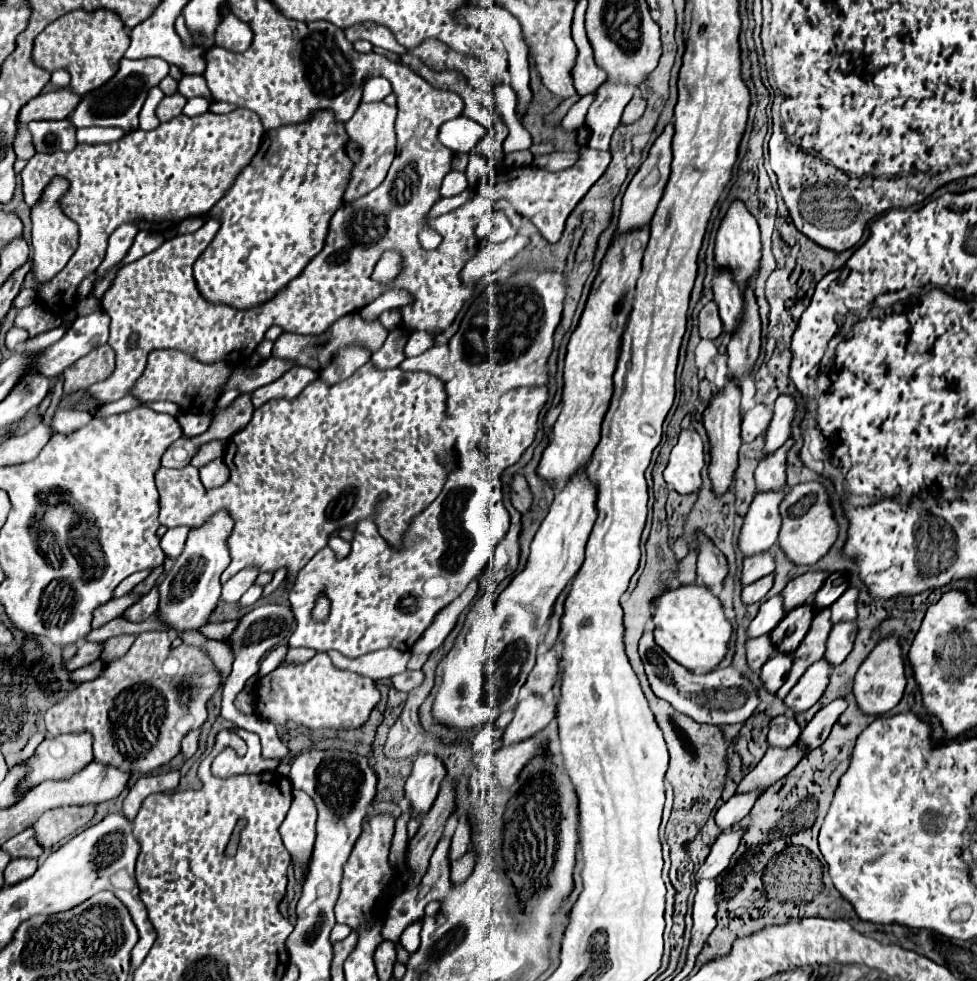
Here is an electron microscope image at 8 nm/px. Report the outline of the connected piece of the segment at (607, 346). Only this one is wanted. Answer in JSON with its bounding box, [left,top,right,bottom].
[538,225,650,481]

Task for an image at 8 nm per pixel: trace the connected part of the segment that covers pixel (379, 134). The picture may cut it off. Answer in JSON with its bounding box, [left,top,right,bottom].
[344,101,396,201]

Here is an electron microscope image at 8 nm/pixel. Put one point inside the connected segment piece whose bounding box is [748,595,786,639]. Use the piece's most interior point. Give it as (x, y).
(771, 612)

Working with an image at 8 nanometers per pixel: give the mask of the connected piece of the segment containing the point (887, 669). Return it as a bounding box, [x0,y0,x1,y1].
[854,635,906,715]

